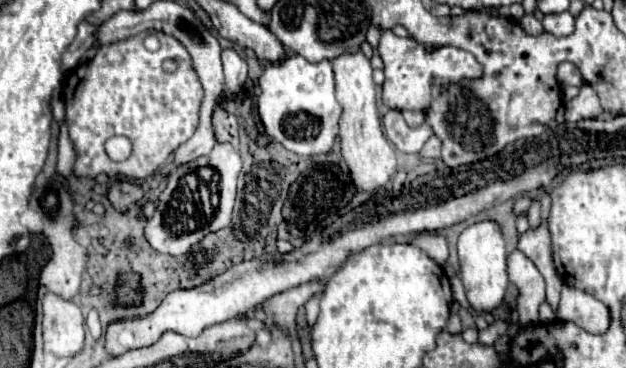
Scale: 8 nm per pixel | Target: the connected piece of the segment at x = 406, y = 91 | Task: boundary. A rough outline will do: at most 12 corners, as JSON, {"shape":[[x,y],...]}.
{"shape":[[391,31],[377,51],[385,65],[381,99],[427,113],[481,63],[455,47],[427,49]]}

